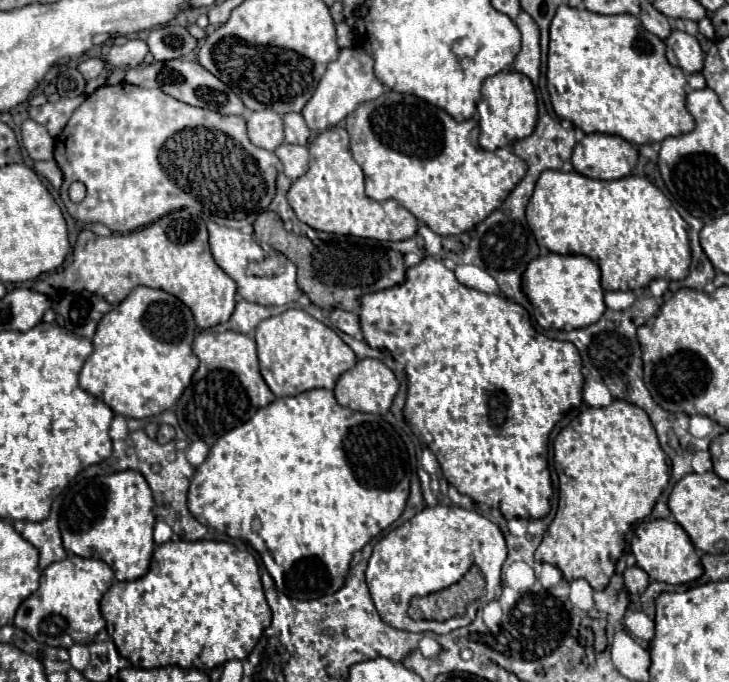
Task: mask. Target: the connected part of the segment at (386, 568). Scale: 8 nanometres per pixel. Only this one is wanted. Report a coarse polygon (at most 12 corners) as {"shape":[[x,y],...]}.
{"shape":[[458,505],[422,509],[376,543],[366,583],[382,621],[447,634],[477,614],[414,621],[416,595],[476,565],[500,589],[498,525]]}

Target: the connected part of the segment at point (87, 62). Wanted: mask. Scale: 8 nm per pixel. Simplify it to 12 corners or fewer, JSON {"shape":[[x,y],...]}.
{"shape":[[96,57],[84,59],[78,71],[86,81],[98,77],[104,61]]}

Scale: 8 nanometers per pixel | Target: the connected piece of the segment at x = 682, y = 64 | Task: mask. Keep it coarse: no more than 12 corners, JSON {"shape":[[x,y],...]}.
{"shape":[[674,29],[666,59],[684,73],[702,69],[704,55],[696,37]]}

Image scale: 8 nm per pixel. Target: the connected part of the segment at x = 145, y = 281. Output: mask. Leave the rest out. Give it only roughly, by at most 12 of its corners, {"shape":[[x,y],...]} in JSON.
{"shape":[[190,209],[144,229],[80,231],[72,269],[110,305],[138,285],[176,295],[202,329],[236,283]]}

